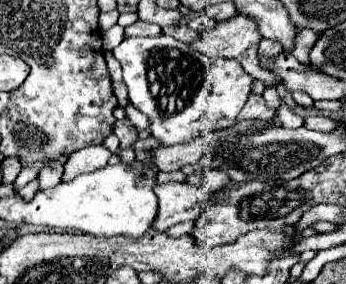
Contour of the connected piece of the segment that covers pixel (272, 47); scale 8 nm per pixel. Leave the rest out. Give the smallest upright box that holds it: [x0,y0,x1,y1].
[259,38,283,56]

